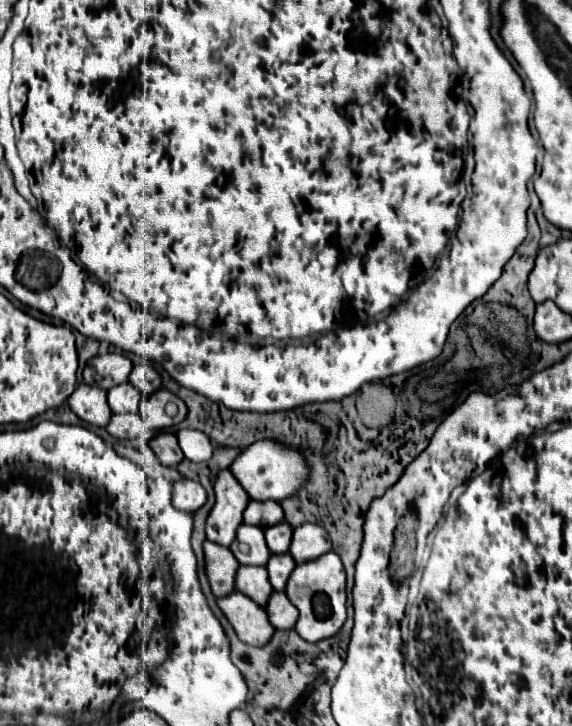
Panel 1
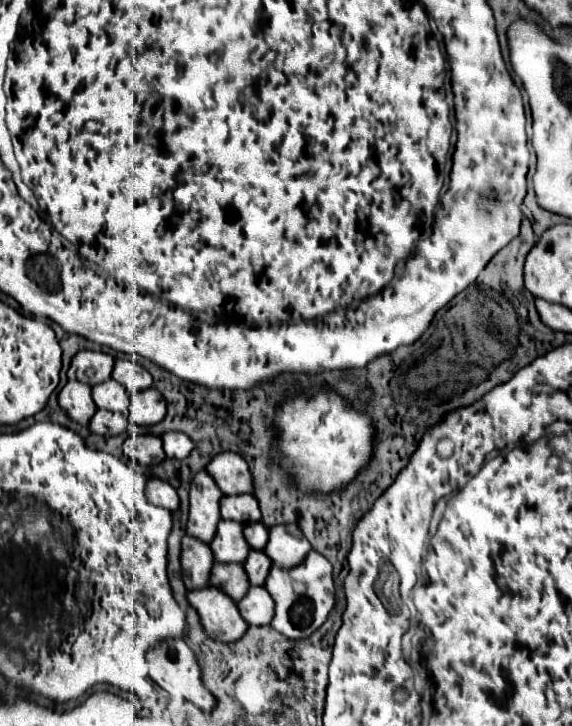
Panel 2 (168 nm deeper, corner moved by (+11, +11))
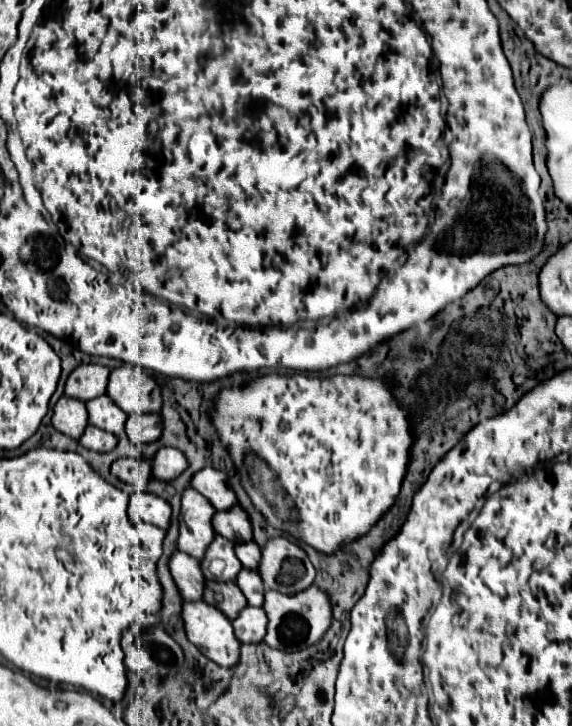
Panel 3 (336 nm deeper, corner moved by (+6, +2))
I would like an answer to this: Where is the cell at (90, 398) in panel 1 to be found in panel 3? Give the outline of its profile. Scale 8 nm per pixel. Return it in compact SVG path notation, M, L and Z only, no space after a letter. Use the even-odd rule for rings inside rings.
M61 397L57 401L57 405L53 407L53 417L51 417L53 427L71 437L71 439L79 439L81 433L87 427L87 413L85 413L85 403L77 401L77 399L69 399L69 397Z

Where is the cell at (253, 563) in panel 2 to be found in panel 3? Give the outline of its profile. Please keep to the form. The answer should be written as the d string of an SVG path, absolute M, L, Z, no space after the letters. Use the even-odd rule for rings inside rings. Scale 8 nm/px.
M243 569L239 575L237 575L237 587L241 589L241 593L245 595L247 599L247 605L251 607L261 607L261 601L263 601L263 585L261 585L261 577L257 577L255 571L249 571L249 569Z

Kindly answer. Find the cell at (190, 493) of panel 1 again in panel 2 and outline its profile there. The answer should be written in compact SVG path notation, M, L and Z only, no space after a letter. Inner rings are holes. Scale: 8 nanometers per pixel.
M150 478L148 480L148 498L152 500L152 504L156 506L164 506L168 510L178 510L180 506L180 498L178 492L172 484L160 480L160 478Z

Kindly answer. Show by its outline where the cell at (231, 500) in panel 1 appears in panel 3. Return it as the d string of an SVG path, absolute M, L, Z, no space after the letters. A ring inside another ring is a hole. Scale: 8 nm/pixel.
M185 489L181 495L181 535L177 539L177 549L201 561L209 541L213 541L215 533L211 527L211 519L215 509L191 489Z

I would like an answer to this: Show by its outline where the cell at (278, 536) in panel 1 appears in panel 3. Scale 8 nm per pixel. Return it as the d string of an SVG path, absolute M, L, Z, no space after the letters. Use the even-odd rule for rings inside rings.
M249 541L245 545L235 545L235 553L245 569L251 569L251 571L257 569L257 565L261 561L261 549L253 541Z

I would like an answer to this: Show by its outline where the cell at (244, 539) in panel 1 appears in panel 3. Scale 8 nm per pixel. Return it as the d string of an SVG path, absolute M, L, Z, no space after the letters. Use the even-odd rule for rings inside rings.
M215 537L207 547L201 569L206 580L235 581L237 573L243 569L241 561L235 557L233 543L221 537Z

